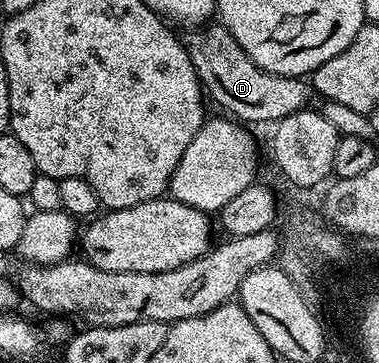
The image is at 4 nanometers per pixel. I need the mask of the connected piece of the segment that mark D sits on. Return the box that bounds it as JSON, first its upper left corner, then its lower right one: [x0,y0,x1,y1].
[183,22,309,124]

